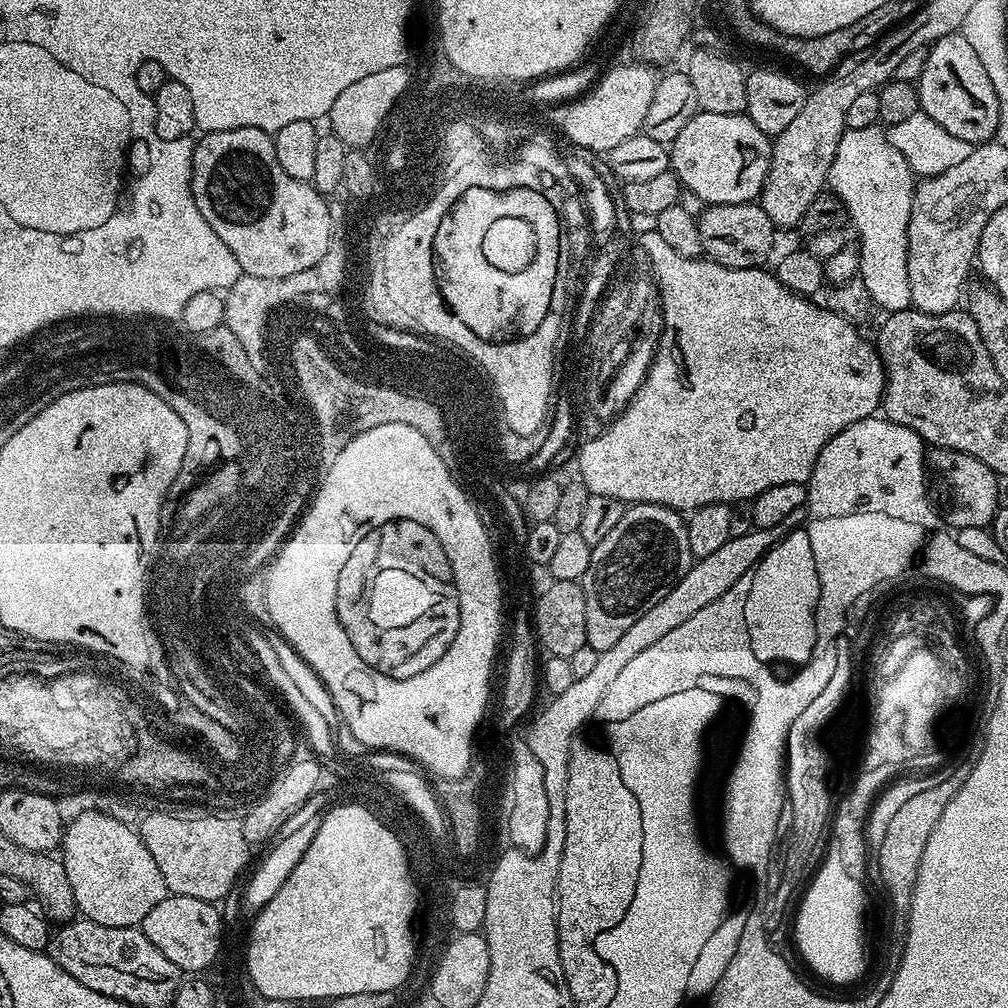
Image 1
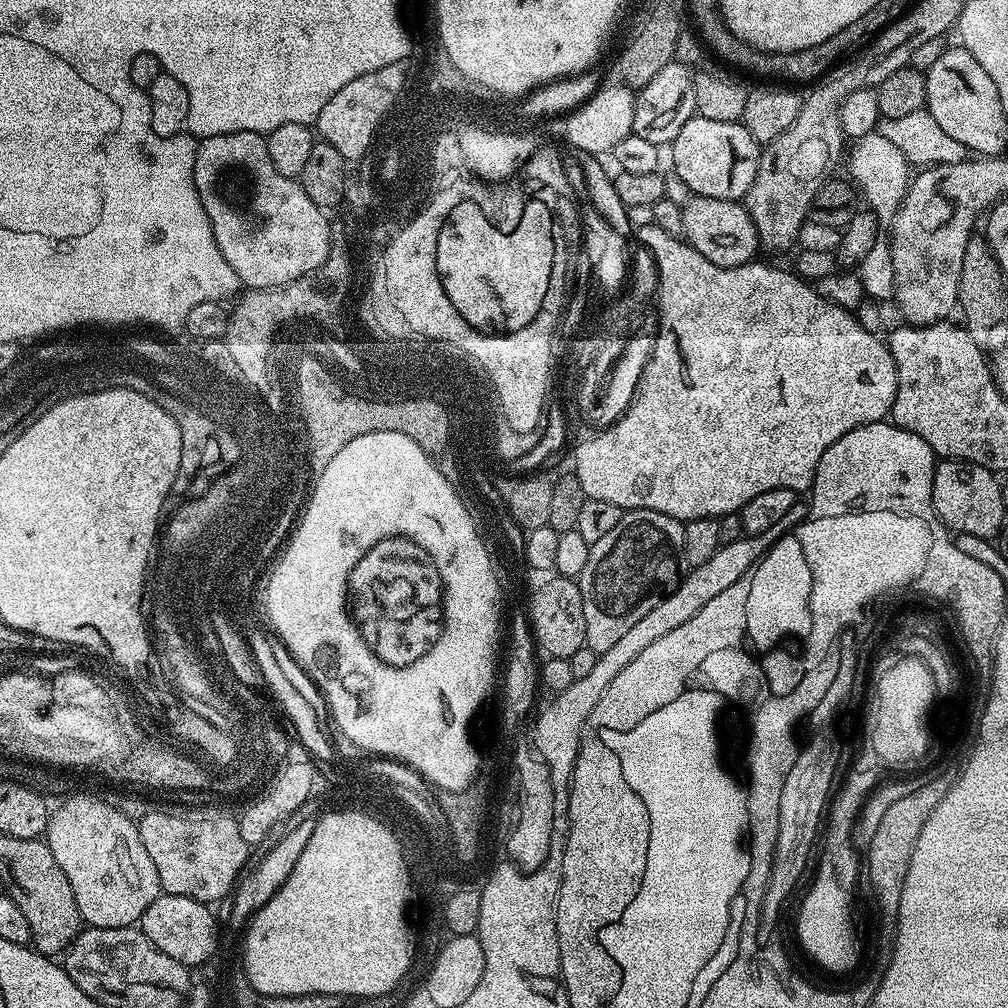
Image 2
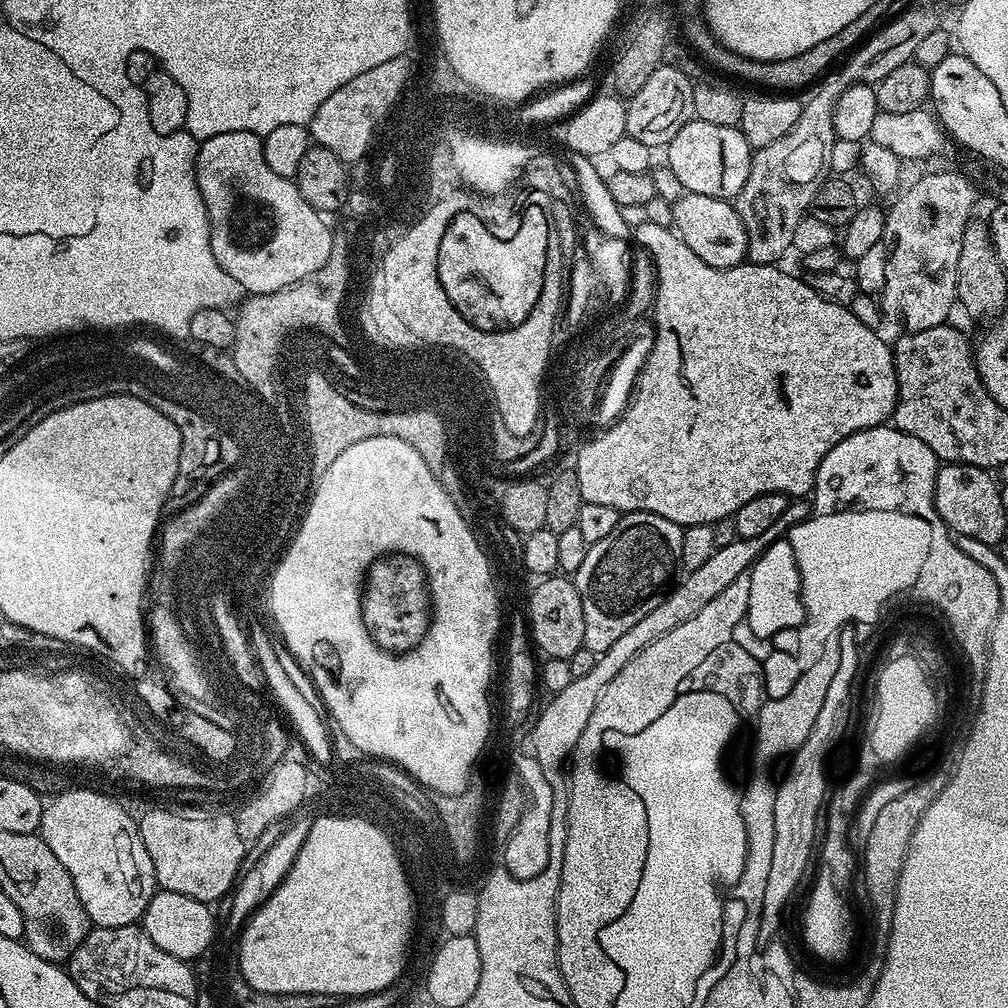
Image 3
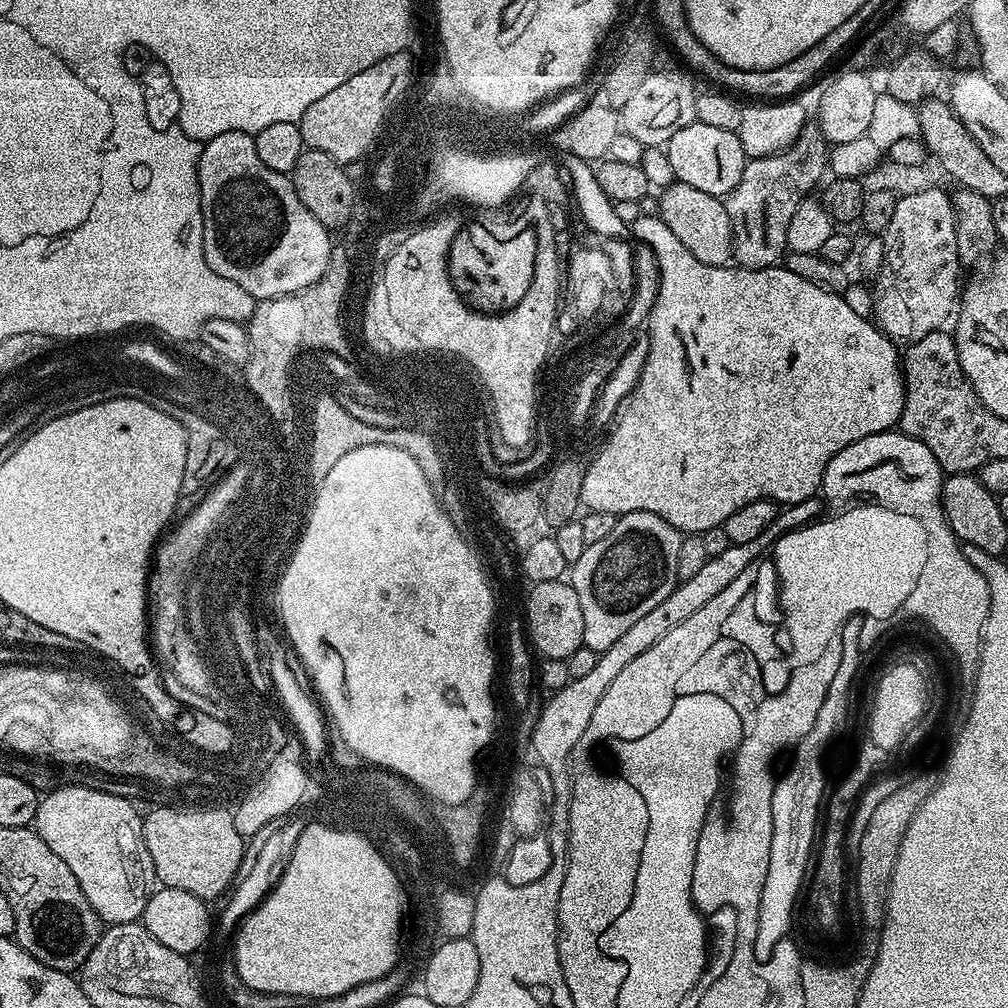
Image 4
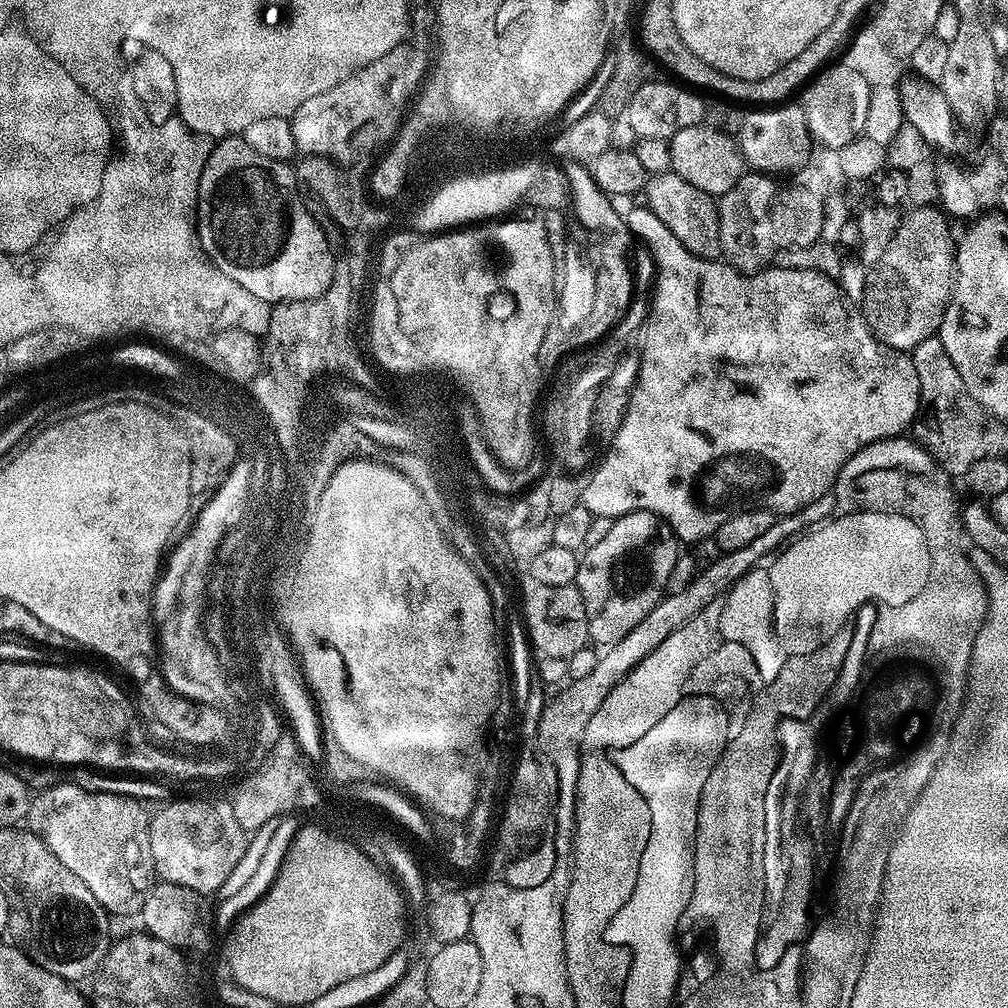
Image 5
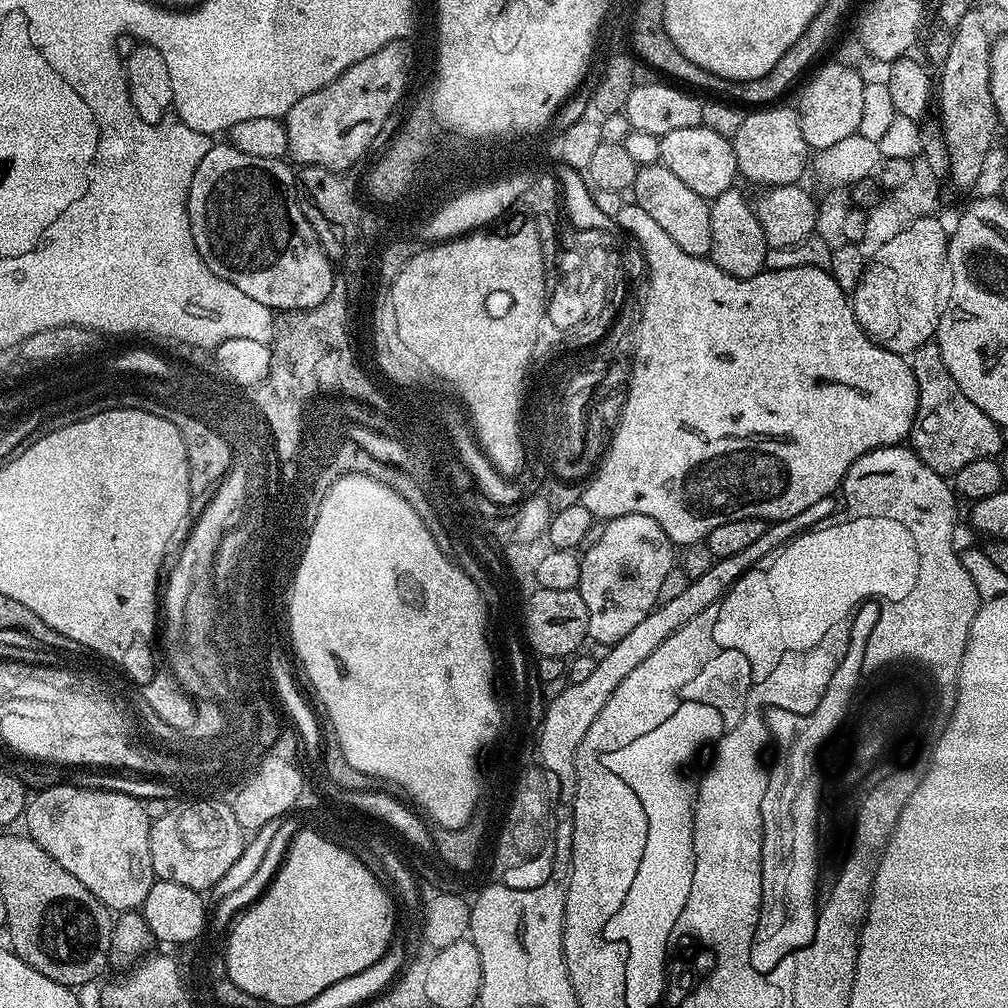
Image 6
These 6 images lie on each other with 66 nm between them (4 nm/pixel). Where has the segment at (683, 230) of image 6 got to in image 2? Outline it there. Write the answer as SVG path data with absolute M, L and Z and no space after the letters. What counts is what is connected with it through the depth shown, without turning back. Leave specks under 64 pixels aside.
M693 195L691 202L684 208L682 226L686 243L698 250L702 258L714 262L714 266L733 268L753 263L757 259L756 251L762 248L759 232L747 208L738 200Z

